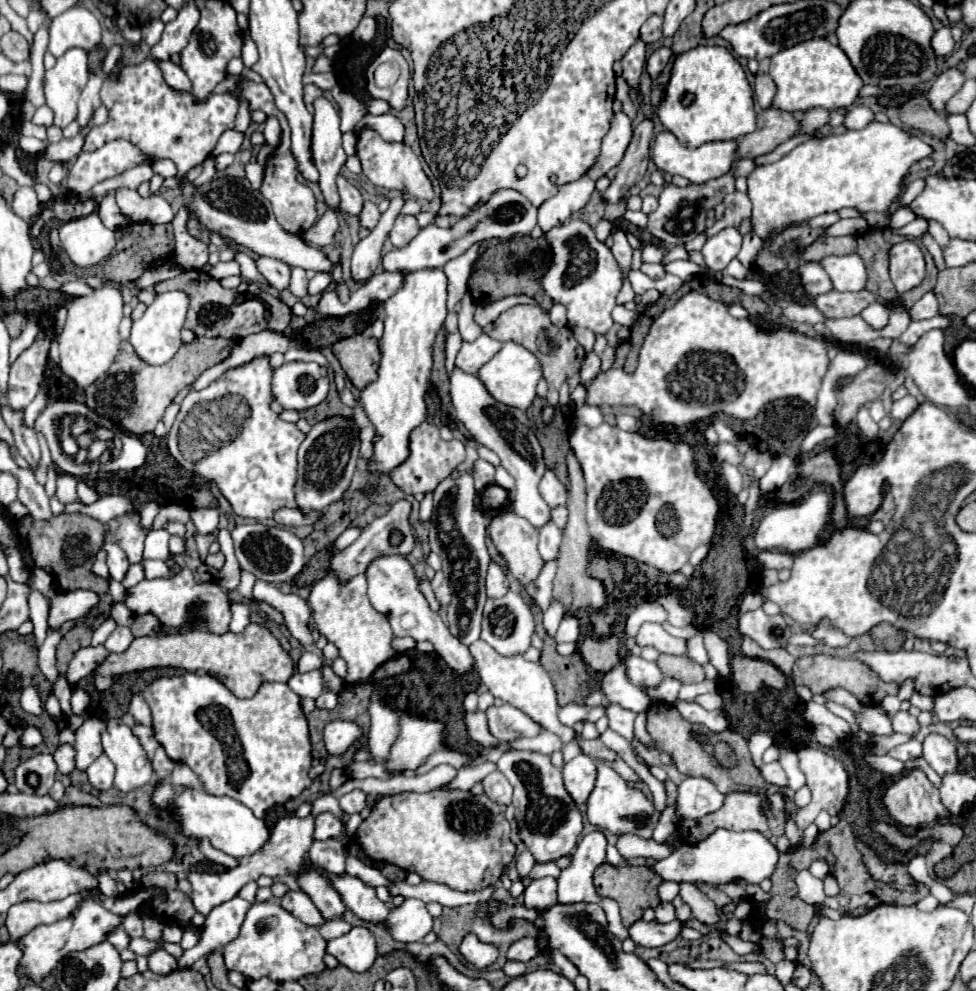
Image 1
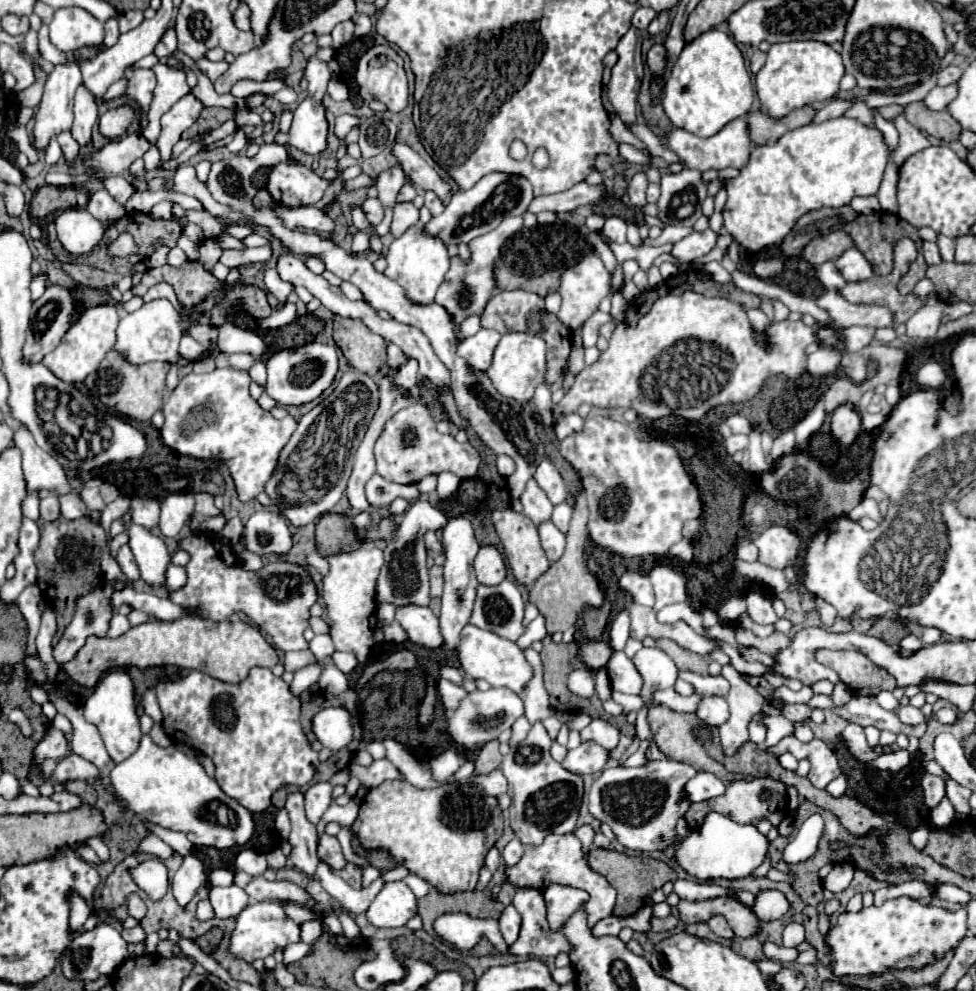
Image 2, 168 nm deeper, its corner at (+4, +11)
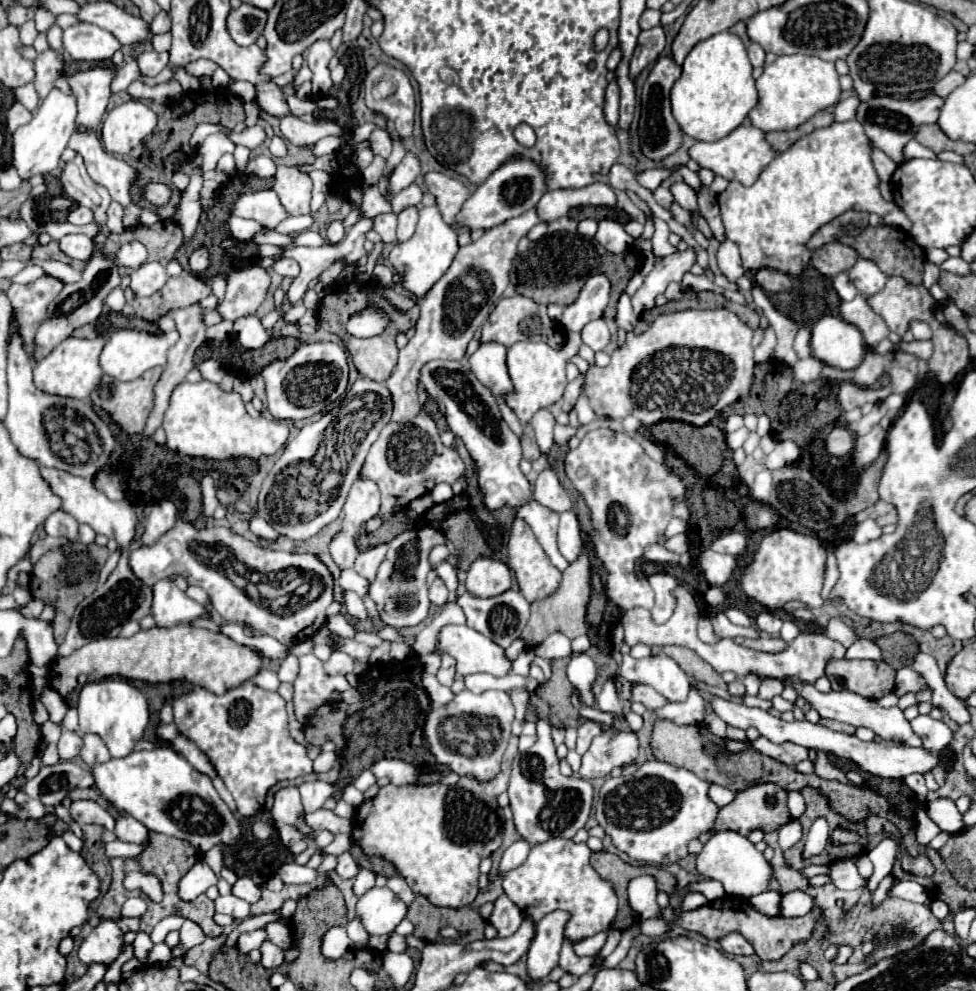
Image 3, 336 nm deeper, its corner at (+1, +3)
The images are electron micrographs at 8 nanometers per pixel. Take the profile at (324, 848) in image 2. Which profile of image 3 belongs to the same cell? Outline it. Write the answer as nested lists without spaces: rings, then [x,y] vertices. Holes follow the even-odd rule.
[[[341,853],[337,855],[337,867],[335,867],[335,873],[341,877],[341,879],[351,879],[355,877],[359,871],[355,859],[351,857],[351,853]]]

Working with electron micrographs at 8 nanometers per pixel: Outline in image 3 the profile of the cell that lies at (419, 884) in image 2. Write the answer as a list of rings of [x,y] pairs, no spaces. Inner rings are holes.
[[[395,875],[395,877],[391,877],[389,881],[387,881],[387,887],[393,891],[393,893],[397,893],[405,903],[411,903],[411,901],[415,901],[415,893],[413,893],[413,889],[407,885],[407,881],[401,877],[401,875]]]

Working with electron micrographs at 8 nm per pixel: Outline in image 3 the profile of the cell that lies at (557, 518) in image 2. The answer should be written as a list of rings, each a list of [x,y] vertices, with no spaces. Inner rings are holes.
[[[565,511],[559,519],[559,551],[567,561],[575,561],[581,551],[581,529],[573,511]]]

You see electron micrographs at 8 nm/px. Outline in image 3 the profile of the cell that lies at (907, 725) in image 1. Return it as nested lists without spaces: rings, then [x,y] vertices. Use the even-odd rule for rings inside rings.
[[[919,715],[911,721],[911,729],[921,737],[923,747],[939,753],[951,741],[951,729],[943,721],[935,721],[929,715]]]

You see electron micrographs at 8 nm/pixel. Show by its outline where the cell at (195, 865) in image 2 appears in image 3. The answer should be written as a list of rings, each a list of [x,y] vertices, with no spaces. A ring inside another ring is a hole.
[[[200,859],[180,880],[178,896],[183,901],[193,901],[215,883],[217,883],[215,873]]]

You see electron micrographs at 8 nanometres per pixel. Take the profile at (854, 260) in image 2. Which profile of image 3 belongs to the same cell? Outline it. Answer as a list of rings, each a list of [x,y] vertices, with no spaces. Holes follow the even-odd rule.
[[[859,257],[857,263],[847,273],[849,273],[853,285],[857,287],[857,291],[861,295],[865,295],[865,297],[879,293],[885,287],[885,283],[887,283],[887,275],[883,275],[879,271],[879,267],[873,261],[869,261],[869,259],[861,259]]]

